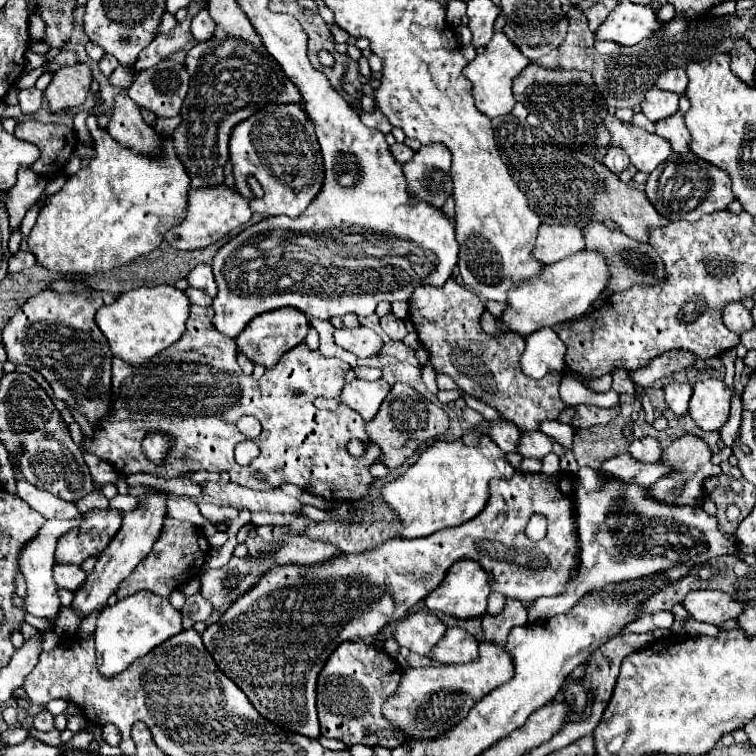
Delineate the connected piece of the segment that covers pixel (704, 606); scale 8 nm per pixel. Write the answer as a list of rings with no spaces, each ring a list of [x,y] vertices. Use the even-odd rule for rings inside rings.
[[[690,591],[680,605],[696,621],[712,623],[716,627],[730,625],[730,621],[734,621],[744,609],[744,605],[736,603],[724,591]]]

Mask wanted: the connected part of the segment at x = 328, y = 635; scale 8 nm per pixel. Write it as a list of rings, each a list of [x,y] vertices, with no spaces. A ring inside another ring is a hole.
[[[514,473],[514,477],[508,481],[508,479],[496,479],[496,481],[490,481],[490,501],[486,503],[486,509],[474,517],[474,521],[468,521],[466,525],[460,525],[458,529],[444,529],[442,533],[432,533],[430,537],[422,537],[422,539],[400,539],[400,537],[394,537],[394,539],[388,539],[384,545],[372,549],[372,551],[364,551],[364,553],[356,553],[356,555],[342,555],[342,557],[334,557],[334,561],[326,561],[326,565],[278,565],[274,569],[270,569],[256,587],[252,587],[248,593],[244,593],[242,597],[238,597],[238,601],[234,601],[234,605],[220,617],[218,623],[206,627],[206,631],[202,633],[202,641],[206,645],[206,649],[210,651],[210,655],[214,657],[214,661],[218,663],[220,671],[224,675],[228,675],[248,697],[250,701],[254,703],[256,711],[266,717],[268,721],[288,729],[288,731],[294,731],[294,733],[302,733],[306,737],[320,737],[320,725],[318,725],[318,717],[316,717],[316,683],[318,683],[318,673],[322,671],[322,665],[326,663],[326,657],[330,657],[330,653],[334,653],[334,649],[342,643],[342,641],[354,641],[354,639],[364,639],[368,635],[374,635],[378,633],[380,629],[384,629],[388,623],[392,621],[398,621],[402,619],[416,603],[420,603],[430,591],[434,591],[442,579],[446,577],[450,565],[454,565],[454,561],[460,561],[460,559],[472,559],[472,561],[478,561],[478,565],[482,565],[482,569],[488,573],[490,577],[490,587],[492,591],[498,591],[502,593],[506,599],[520,599],[520,601],[526,601],[526,603],[532,603],[534,599],[542,597],[542,595],[560,595],[568,581],[572,577],[576,577],[576,547],[574,547],[574,501],[572,501],[572,495],[574,495],[574,479],[570,475],[564,475],[564,473],[558,473],[554,477],[550,475],[544,475],[544,473]],[[538,513],[538,515],[544,515],[548,519],[548,533],[542,541],[536,541],[532,543],[528,537],[526,537],[526,525],[528,525],[528,519]]]

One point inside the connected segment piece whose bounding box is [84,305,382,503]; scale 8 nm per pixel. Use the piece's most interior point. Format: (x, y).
(194, 391)

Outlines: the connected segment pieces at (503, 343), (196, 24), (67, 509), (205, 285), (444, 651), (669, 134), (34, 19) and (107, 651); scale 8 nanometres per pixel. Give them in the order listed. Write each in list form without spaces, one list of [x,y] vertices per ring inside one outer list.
[[[454,277],[442,287],[422,285],[410,297],[410,319],[422,345],[432,353],[432,367],[450,375],[466,395],[490,405],[522,431],[538,431],[542,421],[558,419],[570,407],[558,393],[562,373],[553,371],[540,380],[528,379],[518,363],[524,351],[524,339],[516,333],[490,337],[480,325],[482,313],[484,303],[480,297],[464,285],[458,285]]]
[[[206,9],[192,19],[192,35],[196,37],[196,41],[208,41],[208,37],[214,37],[214,29],[216,25]]]
[[[22,479],[16,485],[18,485],[18,495],[46,519],[54,519],[54,517],[56,519],[74,519],[80,515],[80,511],[76,509],[74,503],[66,503],[66,501],[54,497],[52,493],[38,491],[34,485],[30,485]]]
[[[196,265],[190,273],[188,273],[188,283],[192,287],[198,287],[198,289],[204,289],[210,297],[216,297],[218,293],[218,285],[214,281],[214,275],[212,275],[212,267],[210,265]]]
[[[450,627],[442,641],[434,647],[434,653],[430,653],[432,661],[438,661],[442,665],[458,665],[458,663],[470,663],[478,659],[478,641],[460,627]]]
[[[678,111],[676,115],[662,119],[656,123],[656,135],[666,139],[674,153],[686,153],[690,145],[690,131],[686,129],[684,115]]]
[[[38,14],[29,18],[29,33],[35,40],[42,41],[45,36],[45,24]]]
[[[146,591],[120,599],[116,605],[108,605],[98,615],[94,633],[98,671],[102,671],[104,677],[116,677],[136,659],[144,657],[154,647],[158,647],[160,643],[164,643],[166,639],[174,637],[180,631],[182,631],[182,615],[178,609],[170,605],[168,599]]]

